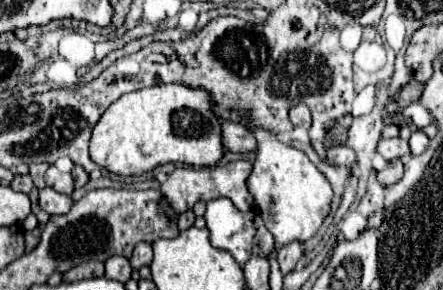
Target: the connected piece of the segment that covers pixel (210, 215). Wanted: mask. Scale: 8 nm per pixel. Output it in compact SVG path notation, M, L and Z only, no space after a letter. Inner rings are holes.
M226 197L208 201L204 219L206 219L206 227L210 231L210 243L214 247L218 247L218 249L226 249L238 261L238 265L244 265L252 255L264 255L264 257L268 257L268 253L274 247L274 237L264 227L262 217L256 211L248 211L248 213L238 211L232 205L232 201L226 199Z

